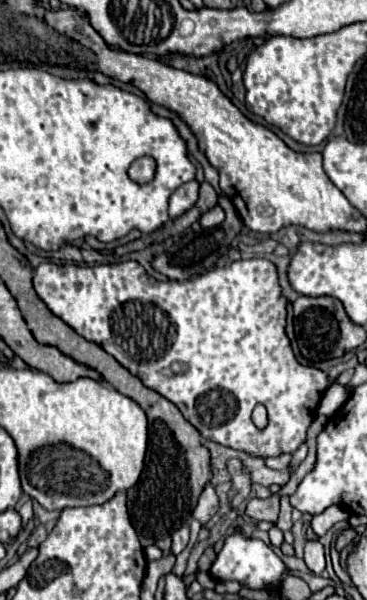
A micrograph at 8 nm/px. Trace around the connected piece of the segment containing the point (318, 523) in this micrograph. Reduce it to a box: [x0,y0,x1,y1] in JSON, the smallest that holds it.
[310,505,348,537]

